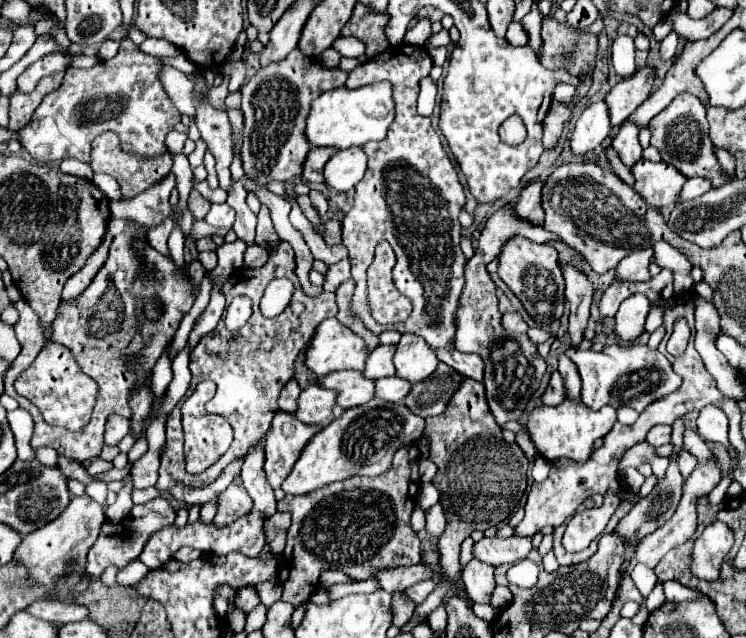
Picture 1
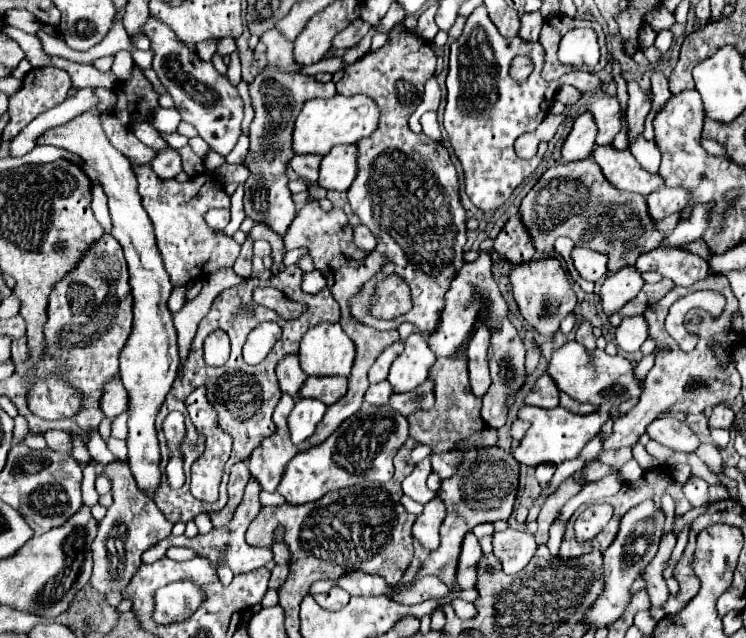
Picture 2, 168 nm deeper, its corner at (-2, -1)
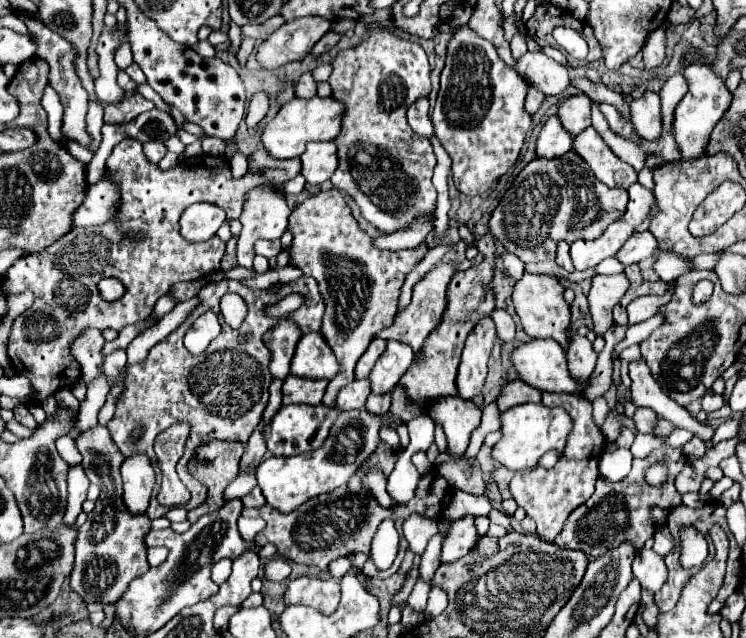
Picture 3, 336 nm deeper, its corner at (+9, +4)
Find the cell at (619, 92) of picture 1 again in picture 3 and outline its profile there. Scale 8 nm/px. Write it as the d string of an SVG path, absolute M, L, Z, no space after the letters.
M585 93L567 97L561 107L557 109L557 117L561 119L561 125L565 125L565 129L571 135L581 133L585 127L591 125L591 99Z

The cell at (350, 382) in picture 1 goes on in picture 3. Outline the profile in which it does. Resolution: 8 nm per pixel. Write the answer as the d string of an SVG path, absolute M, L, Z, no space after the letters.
M289 375L283 383L283 405L303 403L303 405L319 405L325 393L325 379L301 379Z

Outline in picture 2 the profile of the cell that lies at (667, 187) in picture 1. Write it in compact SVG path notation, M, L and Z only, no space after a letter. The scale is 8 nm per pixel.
M598 146L592 156L602 168L606 180L612 182L618 190L628 190L648 196L656 192L660 186L664 186L660 174L652 174L644 170L630 150L616 152L612 146L604 146L604 148Z

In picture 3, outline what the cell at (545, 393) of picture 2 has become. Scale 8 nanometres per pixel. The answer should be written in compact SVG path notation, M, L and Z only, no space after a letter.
M519 379L507 383L501 389L499 397L495 399L495 403L497 403L497 407L499 407L501 413L507 411L509 407L515 407L515 405L521 405L521 403L529 403L529 401L531 403L541 403L541 391L537 391L537 389L521 383Z

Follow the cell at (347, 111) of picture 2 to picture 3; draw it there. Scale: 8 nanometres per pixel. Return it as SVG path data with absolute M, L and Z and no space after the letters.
M313 97L309 101L293 99L289 103L285 103L279 109L279 113L263 127L263 133L261 133L263 149L275 159L299 157L305 151L305 145L309 141L331 141L333 137L339 135L343 111L345 111L345 107L339 101L335 101L333 97L327 97L327 99Z

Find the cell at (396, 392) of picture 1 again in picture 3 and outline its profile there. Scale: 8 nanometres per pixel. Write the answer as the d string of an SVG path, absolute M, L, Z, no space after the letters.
M355 379L349 385L345 385L339 395L337 395L337 407L341 411L353 411L353 409L363 409L367 395L371 393L369 379Z

